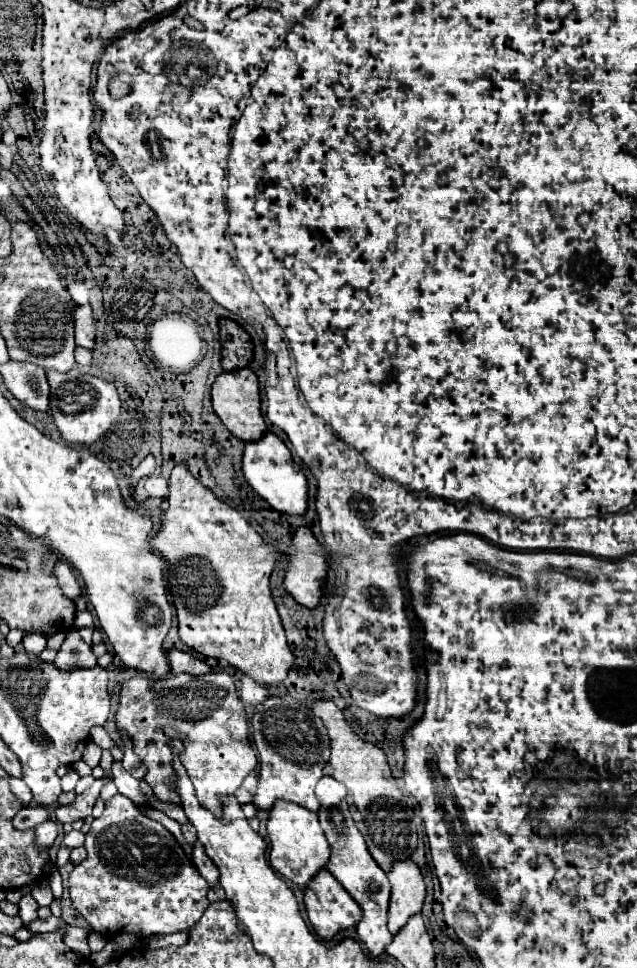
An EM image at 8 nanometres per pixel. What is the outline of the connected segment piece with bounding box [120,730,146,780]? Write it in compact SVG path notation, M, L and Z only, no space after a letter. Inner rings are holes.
M120 730L120 738L122 738L122 744L124 744L124 760L122 760L124 768L126 768L134 778L142 780L144 774L146 774L146 766L142 764L142 758L134 752L132 742L130 742L130 738L124 734L124 730Z

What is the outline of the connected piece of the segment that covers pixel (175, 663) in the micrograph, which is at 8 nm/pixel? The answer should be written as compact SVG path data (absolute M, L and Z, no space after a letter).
M170 650L170 652L168 652L168 658L170 658L172 674L186 672L186 674L202 676L202 674L212 672L212 668L210 668L204 660L192 656L192 654L188 654L188 652L182 652L182 650Z

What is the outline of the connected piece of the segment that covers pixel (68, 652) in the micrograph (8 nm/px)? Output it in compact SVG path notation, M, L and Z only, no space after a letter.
M74 628L74 630L66 636L62 648L58 650L58 656L56 656L54 664L56 664L60 670L78 670L78 668L82 668L82 666L96 666L96 656L94 656L94 652L92 652L92 646L86 644L86 642L80 638L78 630Z

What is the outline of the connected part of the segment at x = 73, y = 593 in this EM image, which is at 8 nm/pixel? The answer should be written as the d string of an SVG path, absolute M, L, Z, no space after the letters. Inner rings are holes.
M58 560L58 562L56 562L56 568L54 568L54 574L56 574L56 578L58 578L58 584L60 584L62 592L64 592L68 598L76 600L76 598L82 594L82 588L80 588L80 584L78 584L78 580L76 580L76 576L74 576L74 572L72 572L72 568L70 568L68 562Z

